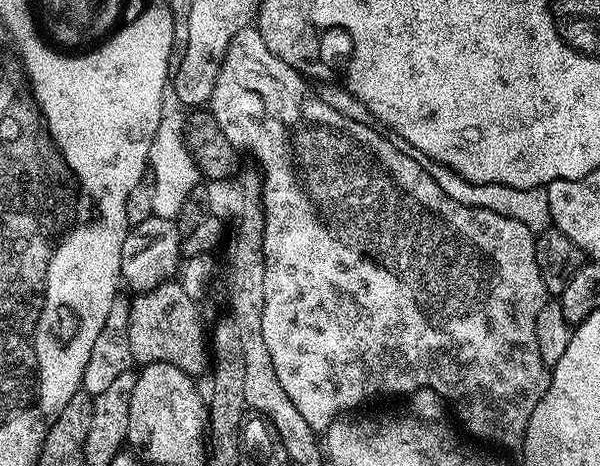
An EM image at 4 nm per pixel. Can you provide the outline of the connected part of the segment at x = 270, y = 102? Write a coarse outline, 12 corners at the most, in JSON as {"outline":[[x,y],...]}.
{"outline":[[255,26],[262,336],[323,433],[427,389],[523,448],[536,235],[446,197]]}

